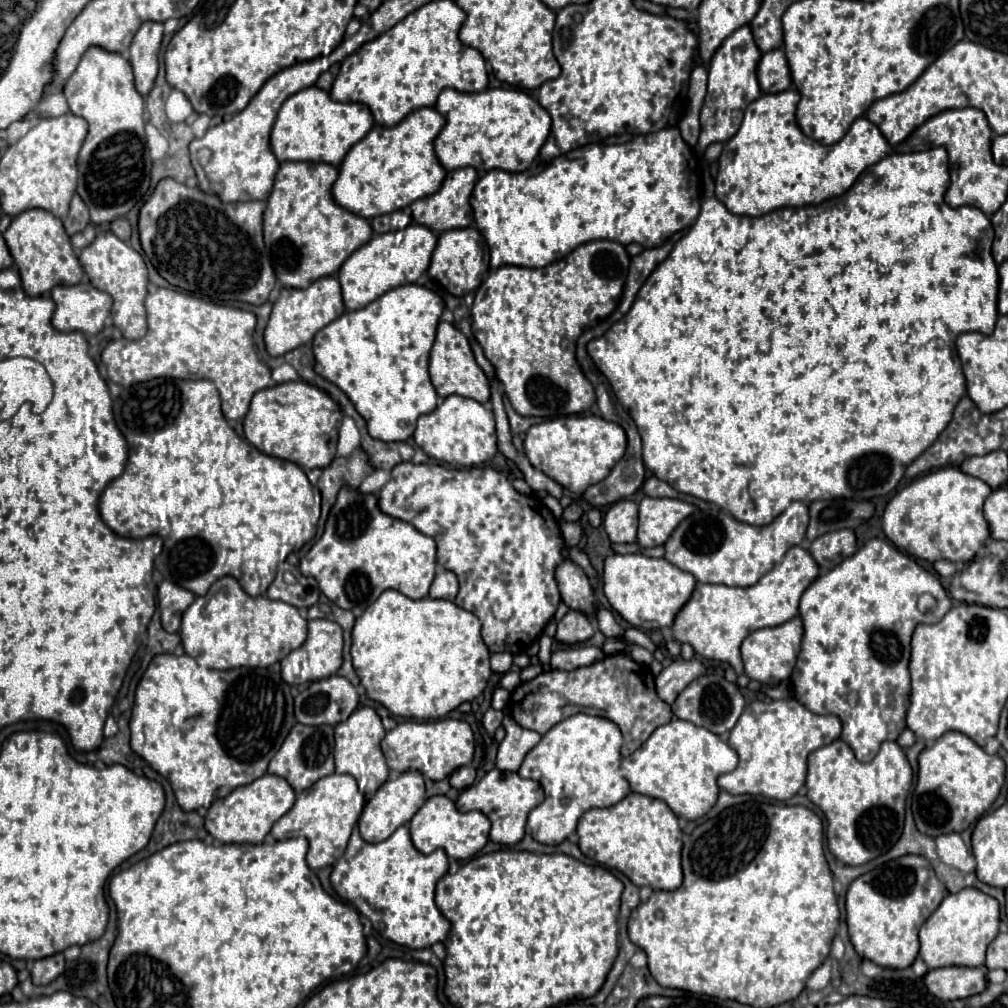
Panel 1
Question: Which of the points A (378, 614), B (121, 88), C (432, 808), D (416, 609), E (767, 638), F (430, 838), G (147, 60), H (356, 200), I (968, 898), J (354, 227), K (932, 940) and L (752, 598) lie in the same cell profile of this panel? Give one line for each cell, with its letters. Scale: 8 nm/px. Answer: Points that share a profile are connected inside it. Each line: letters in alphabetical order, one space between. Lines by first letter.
A D
B
C F
E
G
H
I K
J
L

